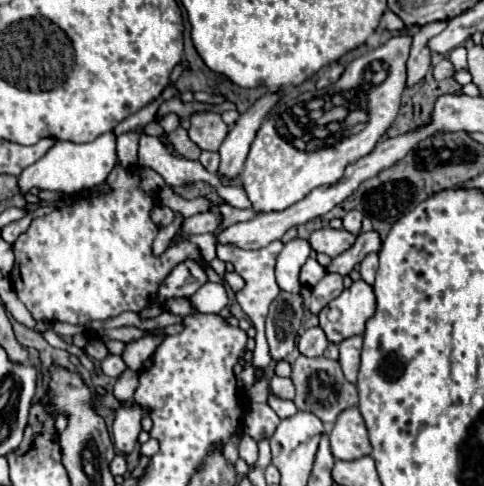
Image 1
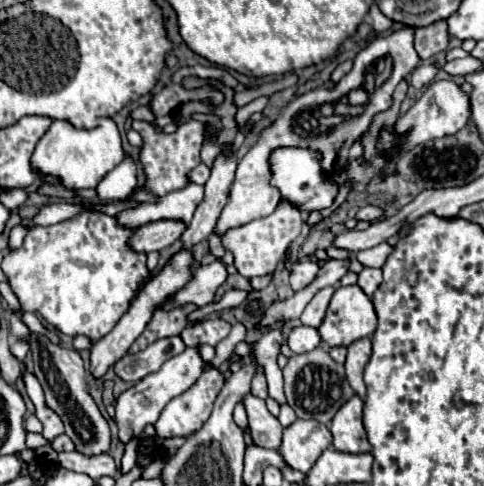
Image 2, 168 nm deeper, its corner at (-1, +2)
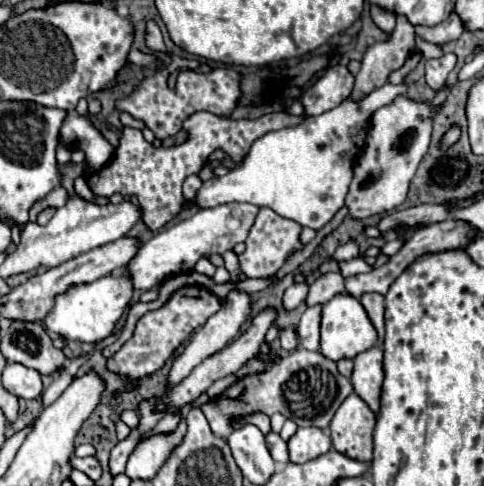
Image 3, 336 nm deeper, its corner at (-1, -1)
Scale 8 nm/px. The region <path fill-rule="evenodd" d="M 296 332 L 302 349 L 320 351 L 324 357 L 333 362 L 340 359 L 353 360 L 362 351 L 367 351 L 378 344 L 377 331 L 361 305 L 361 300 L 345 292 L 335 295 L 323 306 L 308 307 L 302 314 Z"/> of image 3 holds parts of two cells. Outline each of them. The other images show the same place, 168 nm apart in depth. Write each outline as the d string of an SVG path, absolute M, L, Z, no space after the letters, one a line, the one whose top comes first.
M345 292L335 295L321 307L320 336L320 352L333 362L340 359L353 360L362 351L367 351L378 344L377 331L361 305L361 300Z
M312 305L302 314L296 330L302 349L320 351L321 307L322 305Z

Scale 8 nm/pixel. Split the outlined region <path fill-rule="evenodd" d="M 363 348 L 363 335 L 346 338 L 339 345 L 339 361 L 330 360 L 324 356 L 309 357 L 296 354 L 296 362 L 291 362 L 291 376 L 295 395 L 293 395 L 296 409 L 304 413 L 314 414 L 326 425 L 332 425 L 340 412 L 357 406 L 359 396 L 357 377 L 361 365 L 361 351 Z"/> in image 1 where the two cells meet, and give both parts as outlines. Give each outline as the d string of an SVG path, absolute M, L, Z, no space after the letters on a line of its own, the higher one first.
M363 335L346 338L339 345L339 363L346 380L357 384L357 377L361 365L361 351Z
M296 354L296 362L291 362L291 376L295 395L293 395L296 409L304 413L314 414L326 425L332 425L340 412L357 406L359 396L356 385L346 380L340 363L324 356L309 357Z

